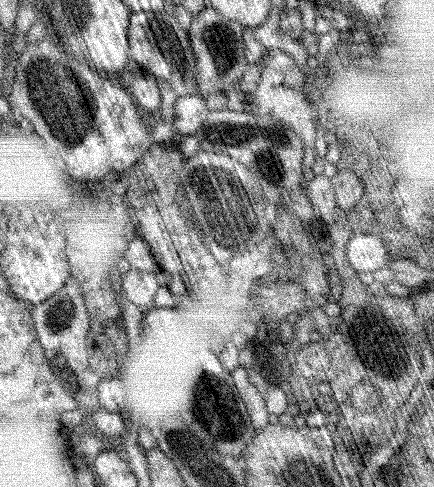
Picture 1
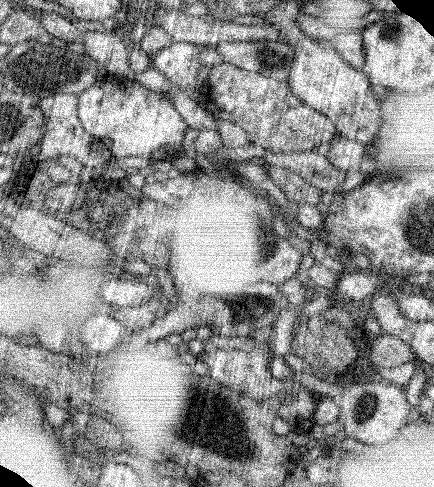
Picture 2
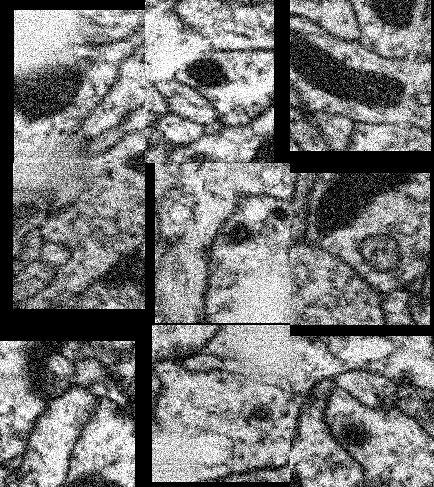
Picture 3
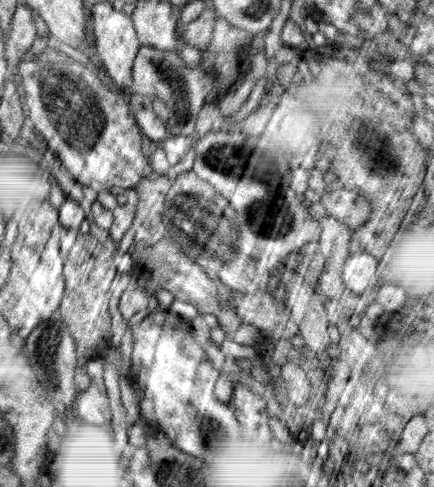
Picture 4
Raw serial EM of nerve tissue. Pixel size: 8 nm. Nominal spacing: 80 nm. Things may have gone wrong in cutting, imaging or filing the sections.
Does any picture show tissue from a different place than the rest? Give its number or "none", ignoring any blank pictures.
3

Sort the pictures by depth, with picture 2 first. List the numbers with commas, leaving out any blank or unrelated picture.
2, 4, 1

